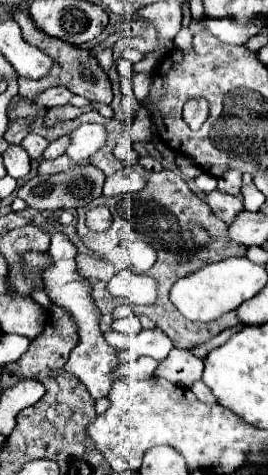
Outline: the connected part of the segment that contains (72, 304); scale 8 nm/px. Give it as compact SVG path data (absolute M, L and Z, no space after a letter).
M41 213L36 214L32 218L32 223L38 225L50 237L50 249L48 249L50 263L48 263L48 269L44 271L44 285L48 289L46 293L48 293L48 297L50 297L52 303L56 303L58 307L66 309L72 315L72 321L78 327L78 343L72 349L70 359L68 359L64 371L74 373L88 387L88 391L90 391L90 395L94 399L102 399L112 389L112 383L114 383L112 371L122 365L122 361L120 361L120 353L122 351L116 349L116 347L112 347L106 341L106 337L104 337L104 331L100 329L100 317L102 315L100 315L100 309L96 307L96 303L92 299L92 285L78 271L78 263L76 263L78 249L74 247L74 243L68 239L68 235L64 235L58 229L54 229L52 223Z

